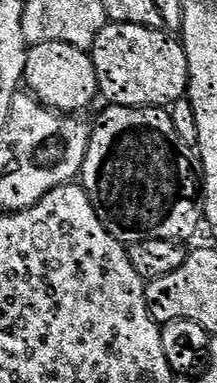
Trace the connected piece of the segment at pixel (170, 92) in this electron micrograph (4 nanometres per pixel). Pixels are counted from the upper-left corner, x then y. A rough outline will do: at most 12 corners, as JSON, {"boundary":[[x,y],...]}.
{"boundary":[[108,21],[89,53],[99,94],[170,108],[191,77],[182,41]]}

